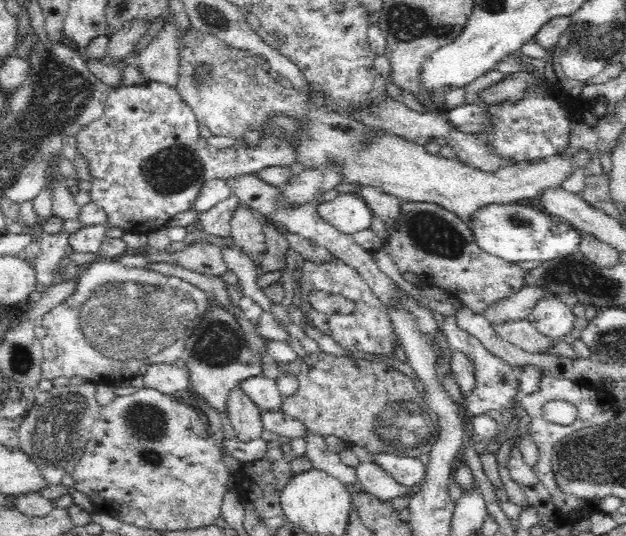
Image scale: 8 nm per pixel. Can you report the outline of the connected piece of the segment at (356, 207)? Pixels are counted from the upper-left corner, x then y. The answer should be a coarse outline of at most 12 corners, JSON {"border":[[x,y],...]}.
{"border":[[356,193],[319,203],[322,219],[347,235],[370,229],[374,219]]}

